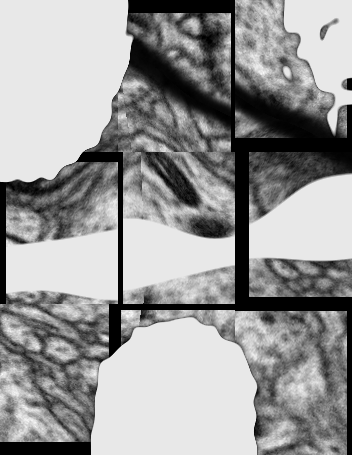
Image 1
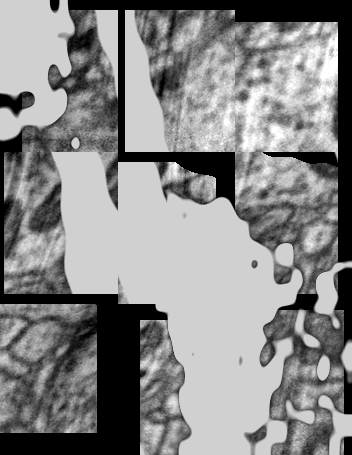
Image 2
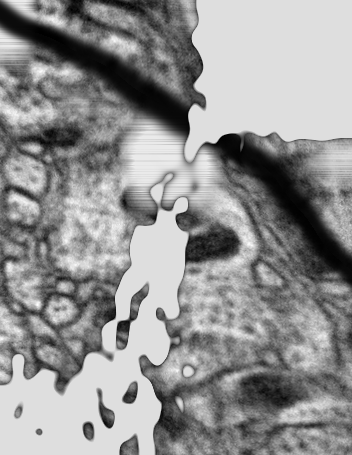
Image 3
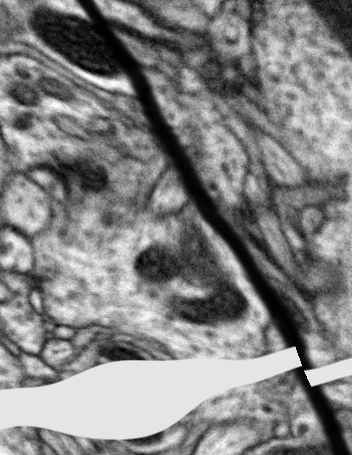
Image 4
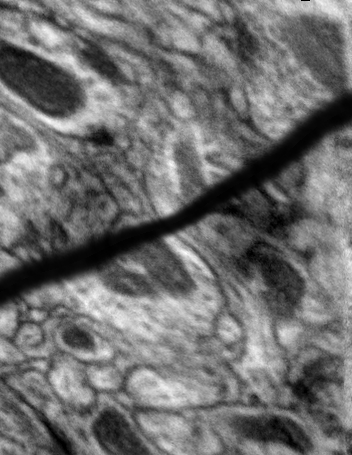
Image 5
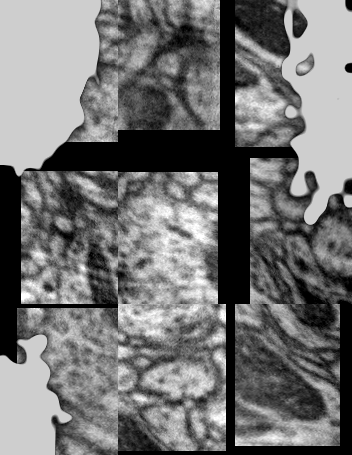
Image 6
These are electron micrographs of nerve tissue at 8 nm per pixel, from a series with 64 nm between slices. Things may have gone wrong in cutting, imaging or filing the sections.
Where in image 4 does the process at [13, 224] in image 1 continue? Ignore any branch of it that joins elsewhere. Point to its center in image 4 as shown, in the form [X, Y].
[20, 202]

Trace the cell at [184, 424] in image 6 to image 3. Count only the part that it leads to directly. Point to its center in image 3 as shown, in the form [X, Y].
[199, 408]

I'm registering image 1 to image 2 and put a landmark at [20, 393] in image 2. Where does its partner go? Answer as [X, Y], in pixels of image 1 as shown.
[77, 199]

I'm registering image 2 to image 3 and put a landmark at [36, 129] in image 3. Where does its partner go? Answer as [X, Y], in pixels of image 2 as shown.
[80, 353]

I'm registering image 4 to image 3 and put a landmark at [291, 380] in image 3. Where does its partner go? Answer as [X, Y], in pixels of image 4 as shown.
[296, 451]

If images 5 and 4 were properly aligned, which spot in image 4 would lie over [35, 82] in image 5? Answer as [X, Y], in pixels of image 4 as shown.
[74, 41]

